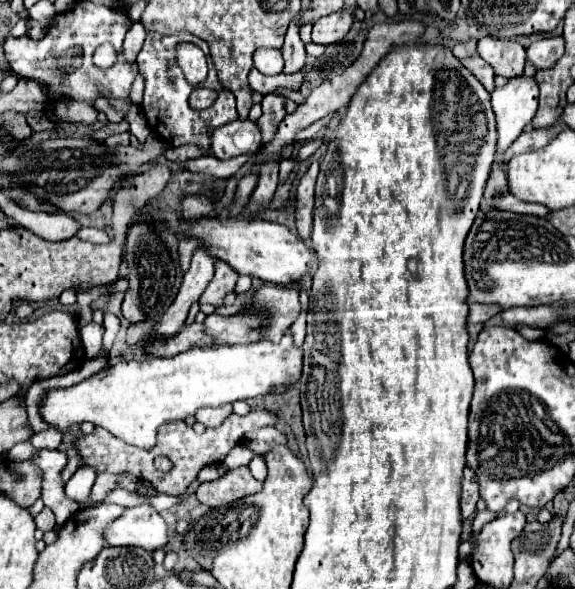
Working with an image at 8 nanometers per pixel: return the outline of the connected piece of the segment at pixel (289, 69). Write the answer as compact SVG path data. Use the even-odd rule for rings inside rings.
M293 20L287 34L285 34L285 42L281 46L283 52L283 60L285 60L285 68L283 74L293 74L297 72L305 62L307 62L307 54L305 54L305 46L299 38L299 26Z

